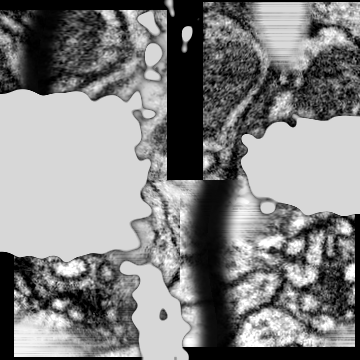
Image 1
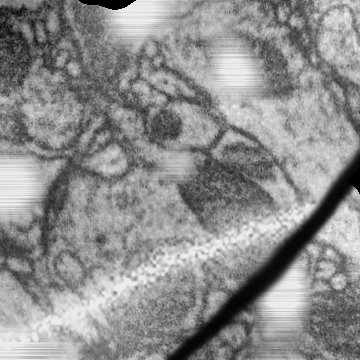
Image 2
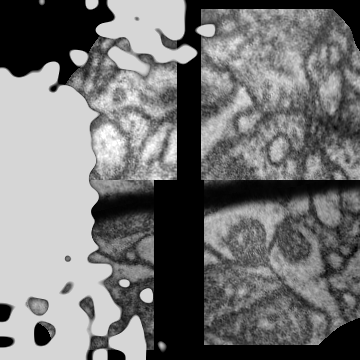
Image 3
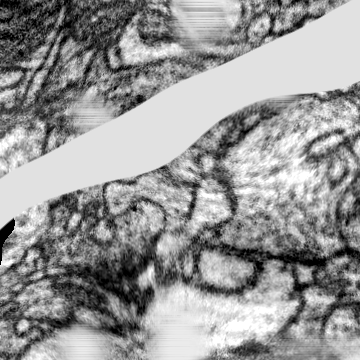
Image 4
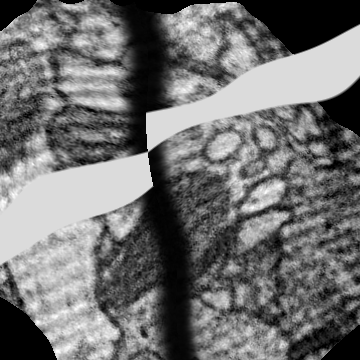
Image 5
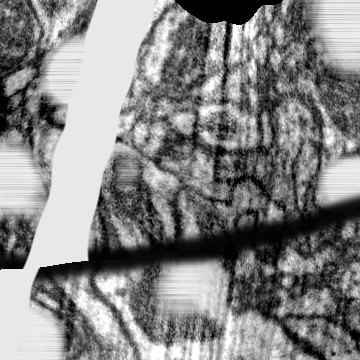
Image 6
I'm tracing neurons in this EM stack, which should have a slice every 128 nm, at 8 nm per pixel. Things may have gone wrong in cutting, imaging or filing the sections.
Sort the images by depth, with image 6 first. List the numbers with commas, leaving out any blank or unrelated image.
6, 1, 4, 3, 5, 2

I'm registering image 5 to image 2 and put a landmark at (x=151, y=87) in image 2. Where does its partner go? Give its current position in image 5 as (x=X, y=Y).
(x=120, y=53)

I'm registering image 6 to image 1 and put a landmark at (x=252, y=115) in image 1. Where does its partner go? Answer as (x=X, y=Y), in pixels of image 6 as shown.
(x=310, y=123)

